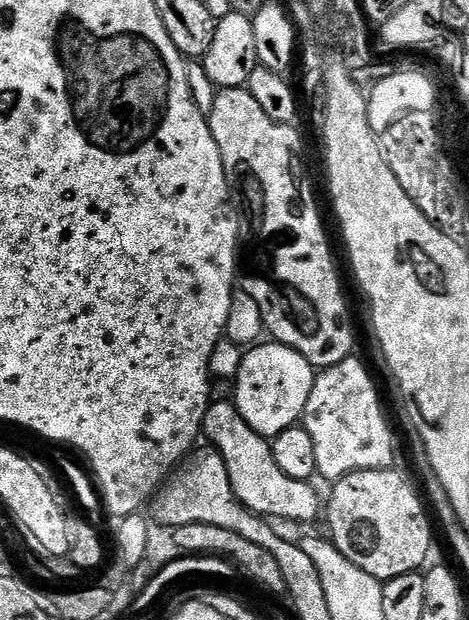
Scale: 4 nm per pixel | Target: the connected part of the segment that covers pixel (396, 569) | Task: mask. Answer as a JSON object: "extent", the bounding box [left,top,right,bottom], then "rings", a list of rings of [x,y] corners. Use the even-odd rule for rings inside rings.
{"extent":[326,468,432,583],"rings":[[[396,468],[359,470],[335,479],[333,486],[336,487],[332,495],[326,498],[327,533],[346,560],[362,568],[362,572],[379,578],[381,583],[421,569],[420,565],[432,550],[429,511],[422,498],[420,503],[415,488]]]}

